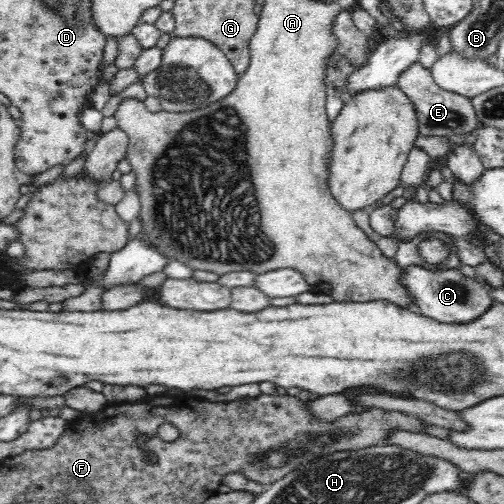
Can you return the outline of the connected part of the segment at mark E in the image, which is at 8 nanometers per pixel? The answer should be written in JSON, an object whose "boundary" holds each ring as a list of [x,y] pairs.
{"boundary":[[[418,61],[412,62],[406,70],[402,70],[396,85],[402,89],[414,106],[420,135],[444,137],[458,134],[468,136],[482,126],[476,117],[471,98],[438,87],[434,83],[430,69],[425,68]]]}

